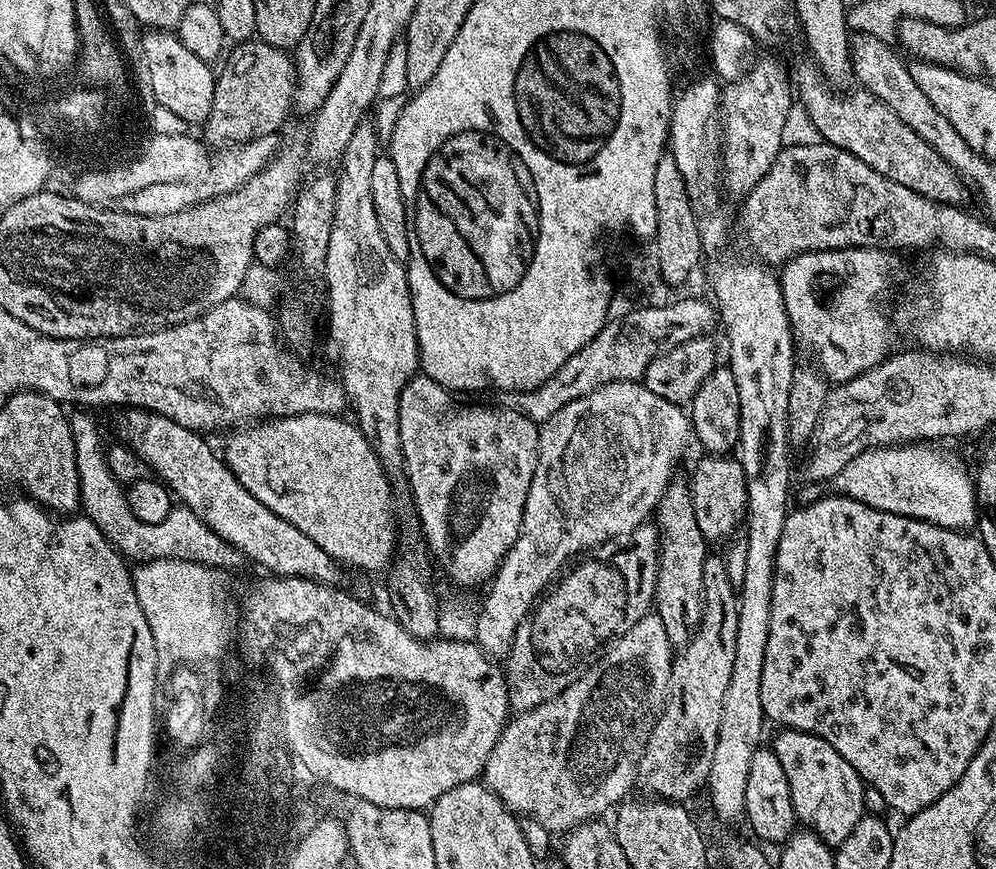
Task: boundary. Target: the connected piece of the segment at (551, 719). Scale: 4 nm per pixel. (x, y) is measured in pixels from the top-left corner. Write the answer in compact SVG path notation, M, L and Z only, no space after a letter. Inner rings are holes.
M647 614L642 617L636 625L631 626L630 630L626 630L624 634L613 639L611 646L612 649L608 653L605 651L589 667L588 671L583 672L573 684L568 686L566 690L562 690L554 699L548 700L542 706L530 709L529 712L513 715L508 723L505 724L498 742L494 742L494 750L490 750L490 758L486 758L486 766L482 773L484 787L489 788L511 812L516 813L517 817L527 818L534 822L542 822L542 826L546 826L549 832L553 834L566 834L572 828L578 827L579 824L585 824L588 820L603 817L605 815L603 812L607 808L609 810L615 809L627 797L624 795L631 790L632 783L634 785L637 783L640 760L644 757L644 747L648 745L652 735L652 728L656 724L656 719L660 717L660 713L663 712L666 699L670 694L674 646L666 634L666 626L660 616Z

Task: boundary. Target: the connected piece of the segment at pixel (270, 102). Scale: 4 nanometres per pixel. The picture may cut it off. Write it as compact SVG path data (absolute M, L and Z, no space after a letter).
M253 38L239 41L228 61L215 73L214 102L208 120L202 126L202 140L216 150L248 144L263 136L276 136L288 111L293 111L292 94L296 89L293 59L282 48Z

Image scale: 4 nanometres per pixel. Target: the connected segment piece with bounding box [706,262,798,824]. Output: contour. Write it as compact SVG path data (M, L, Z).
M763 263L728 264L716 280L715 305L718 307L722 328L728 331L727 367L732 369L738 384L738 397L741 403L740 439L738 459L746 474L746 494L748 511L746 513L746 578L738 590L738 638L734 650L734 670L730 670L730 686L726 686L726 698L722 698L722 726L718 726L718 746L714 746L714 762L710 762L707 791L712 798L712 808L716 816L732 824L744 820L746 806L746 781L750 775L750 758L754 758L757 748L761 747L764 736L766 717L762 710L762 666L766 662L766 642L770 638L770 610L772 609L772 583L776 573L776 555L778 542L782 538L782 526L786 522L788 505L788 487L792 484L792 456L788 453L788 403L790 386L798 367L796 360L797 345L788 326L788 315L782 298L780 282L775 271L769 270Z

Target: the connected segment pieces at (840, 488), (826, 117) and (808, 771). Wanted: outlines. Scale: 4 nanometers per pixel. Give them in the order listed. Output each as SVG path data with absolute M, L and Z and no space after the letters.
M913 442L890 448L867 448L858 458L846 466L846 470L833 478L831 487L841 496L849 496L874 510L882 510L899 516L909 516L915 520L925 520L943 528L972 530L978 524L976 506L976 485L970 468L960 461L960 456L936 442Z
M810 62L795 68L792 78L799 103L801 100L825 143L845 149L884 177L932 201L957 206L965 203L968 188L962 176L880 100L865 90L857 90L850 96L826 90L827 81L818 67Z
M793 728L777 732L780 733L776 736L774 751L778 754L778 762L782 762L782 770L786 770L786 782L790 782L790 798L794 802L797 821L827 844L839 846L846 842L850 830L854 830L866 814L866 785L858 770L854 770L830 742L818 738L813 732L799 732Z

